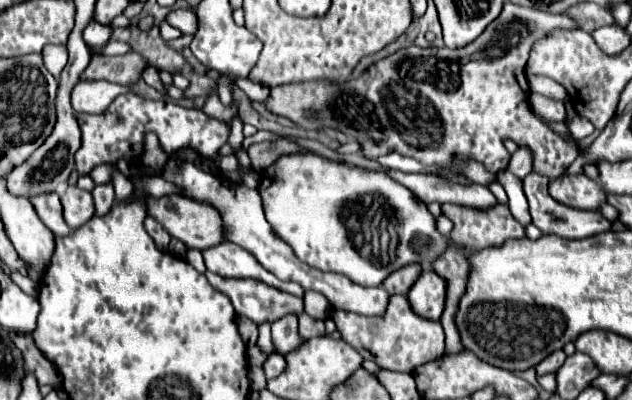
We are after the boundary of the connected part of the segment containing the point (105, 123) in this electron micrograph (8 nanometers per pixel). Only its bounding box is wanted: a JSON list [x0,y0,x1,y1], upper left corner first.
[76,95,238,177]

